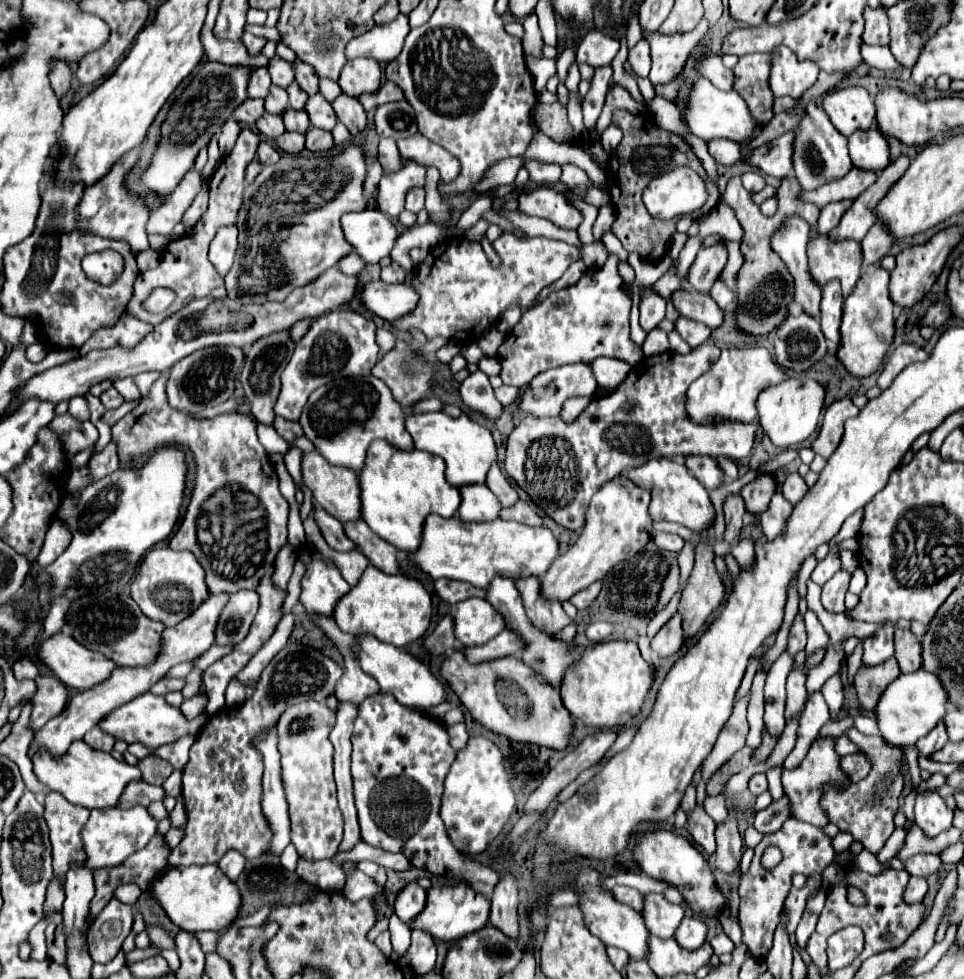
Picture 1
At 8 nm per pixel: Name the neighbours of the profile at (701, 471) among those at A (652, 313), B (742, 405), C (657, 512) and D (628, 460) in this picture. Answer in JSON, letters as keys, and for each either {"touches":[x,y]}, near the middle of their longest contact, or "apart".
{"A":"apart","B":"apart","C":{"touches":[694,477]},"D":{"touches":[701,455]}}

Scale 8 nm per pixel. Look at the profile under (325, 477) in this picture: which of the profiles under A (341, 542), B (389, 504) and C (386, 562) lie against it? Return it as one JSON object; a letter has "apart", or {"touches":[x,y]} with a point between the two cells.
{"A":{"touches":[328,512]},"B":{"touches":[359,495]},"C":{"touches":[351,520]}}

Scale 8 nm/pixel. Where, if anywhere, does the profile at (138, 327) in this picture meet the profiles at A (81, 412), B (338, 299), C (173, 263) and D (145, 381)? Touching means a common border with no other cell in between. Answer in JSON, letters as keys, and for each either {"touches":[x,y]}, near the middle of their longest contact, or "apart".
{"A":"apart","B":{"touches":[119,345]},"C":{"touches":[139,318]},"D":"apart"}

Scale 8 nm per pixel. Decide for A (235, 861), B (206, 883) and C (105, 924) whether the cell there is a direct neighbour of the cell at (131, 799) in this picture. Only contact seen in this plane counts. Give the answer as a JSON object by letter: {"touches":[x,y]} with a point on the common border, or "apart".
{"A":"apart","B":"apart","C":"apart"}

